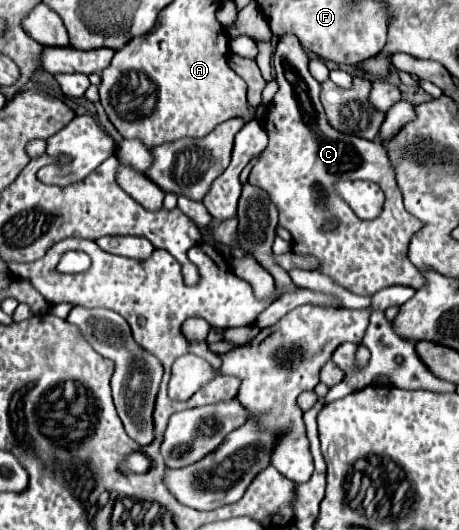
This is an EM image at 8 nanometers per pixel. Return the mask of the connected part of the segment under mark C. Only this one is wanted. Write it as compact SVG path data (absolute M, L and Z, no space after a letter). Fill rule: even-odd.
M285 35L279 39L273 55L279 91L269 105L267 121L263 119L269 145L253 167L249 183L267 191L279 207L279 225L291 231L293 251L315 255L321 261L319 271L333 277L345 289L357 295L373 295L389 285L419 289L423 277L409 261L407 245L421 227L421 221L403 205L389 155L381 143L375 145L329 125L319 101L319 83L309 73L307 63L307 53L297 37ZM337 179L367 179L381 185L385 193L381 215L373 221L361 221L355 213L349 213L349 207L331 187ZM329 217L335 217L339 227L333 233L323 233L321 225Z

